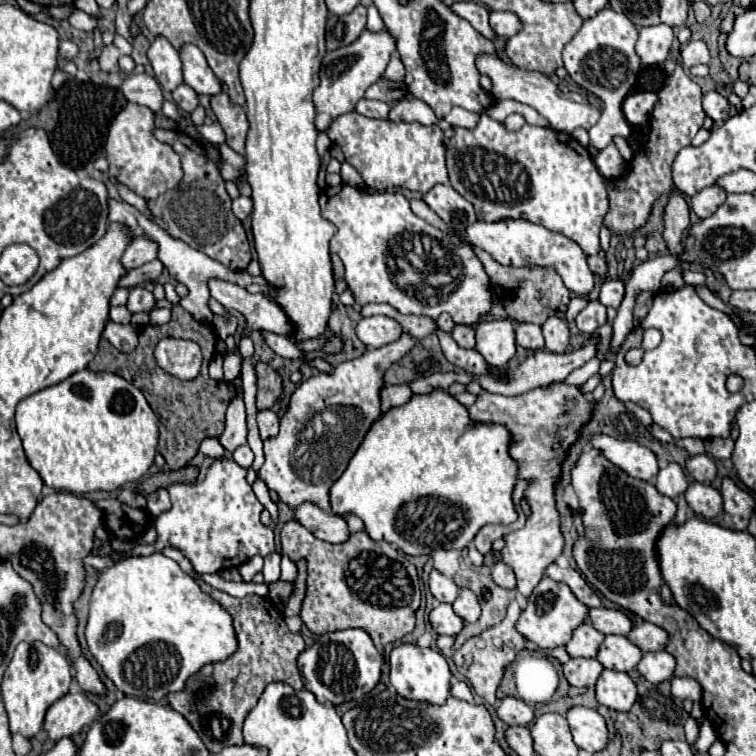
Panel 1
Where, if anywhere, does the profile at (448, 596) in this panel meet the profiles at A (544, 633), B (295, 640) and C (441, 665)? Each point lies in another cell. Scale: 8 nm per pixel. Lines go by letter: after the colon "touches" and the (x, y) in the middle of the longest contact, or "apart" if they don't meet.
A: apart
B: apart
C: apart

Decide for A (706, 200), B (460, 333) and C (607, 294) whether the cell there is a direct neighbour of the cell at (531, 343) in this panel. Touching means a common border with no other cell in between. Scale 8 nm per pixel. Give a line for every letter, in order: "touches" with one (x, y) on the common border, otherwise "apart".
A: apart
B: apart
C: apart

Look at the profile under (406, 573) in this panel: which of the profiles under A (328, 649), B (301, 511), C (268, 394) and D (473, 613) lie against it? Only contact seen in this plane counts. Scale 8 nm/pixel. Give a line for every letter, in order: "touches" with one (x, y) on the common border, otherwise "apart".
A: touches (352, 627)
B: touches (318, 537)
C: apart
D: apart

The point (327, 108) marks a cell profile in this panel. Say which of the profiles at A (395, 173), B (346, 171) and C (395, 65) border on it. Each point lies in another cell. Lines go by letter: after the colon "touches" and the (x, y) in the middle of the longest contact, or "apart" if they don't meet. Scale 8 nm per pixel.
A: touches (338, 117)
B: apart
C: touches (388, 63)

